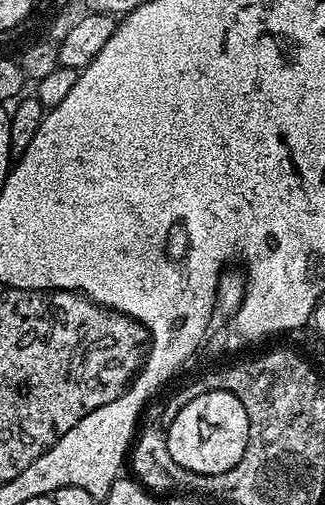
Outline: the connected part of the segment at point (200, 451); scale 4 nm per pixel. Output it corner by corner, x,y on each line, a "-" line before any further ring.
215,390
192,398
168,421
166,440
171,457
178,462
178,469
195,470
206,478
221,476
240,465
243,450
247,446
249,415
243,410
243,402
235,394

